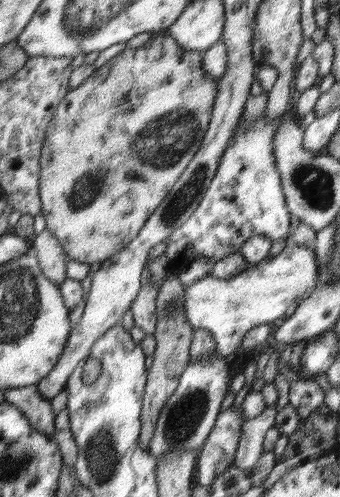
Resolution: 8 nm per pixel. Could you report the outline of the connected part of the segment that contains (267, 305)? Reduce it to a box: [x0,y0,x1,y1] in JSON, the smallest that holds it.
[183,239,318,357]

